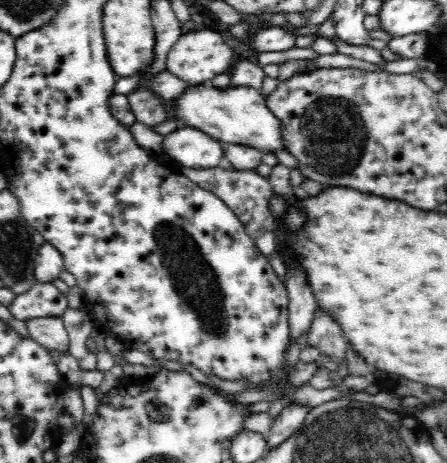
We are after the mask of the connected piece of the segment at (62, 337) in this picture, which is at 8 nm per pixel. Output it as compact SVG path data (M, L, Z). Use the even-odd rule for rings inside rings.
M33 318L25 320L31 340L47 350L59 350L69 354L69 336L61 318Z

